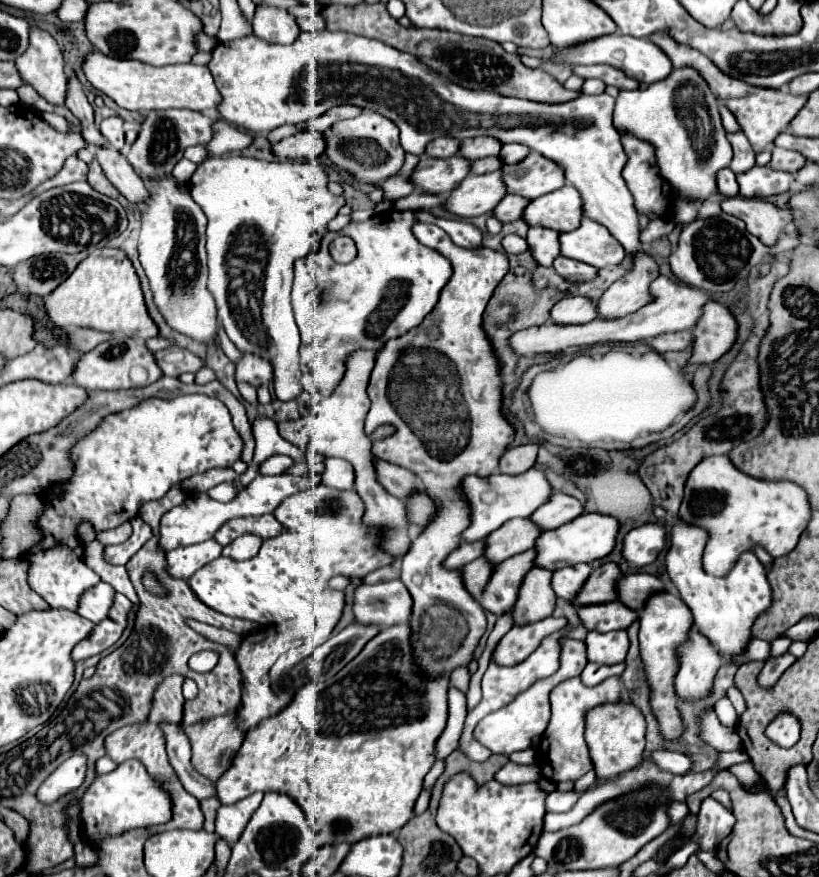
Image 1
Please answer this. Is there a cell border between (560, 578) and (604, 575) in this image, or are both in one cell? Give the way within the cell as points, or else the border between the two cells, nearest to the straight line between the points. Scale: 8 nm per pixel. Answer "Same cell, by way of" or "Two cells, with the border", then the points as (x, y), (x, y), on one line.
Two cells, with the border (570, 601), (574, 600), (574, 597), (576, 597), (578, 591), (580, 591), (582, 585), (586, 582), (586, 579), (590, 576), (591, 571)

